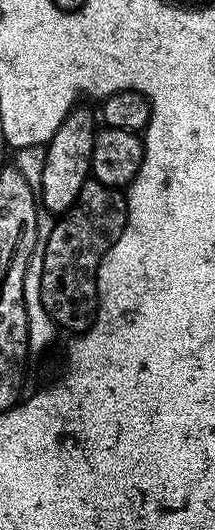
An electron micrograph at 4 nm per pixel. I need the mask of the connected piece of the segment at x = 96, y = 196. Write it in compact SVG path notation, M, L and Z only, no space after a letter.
M93 177L81 185L76 203L56 218L55 228L45 245L41 273L41 305L45 305L45 313L53 317L56 328L82 333L95 323L95 314L99 312L99 266L107 250L121 237L126 220L126 194Z

